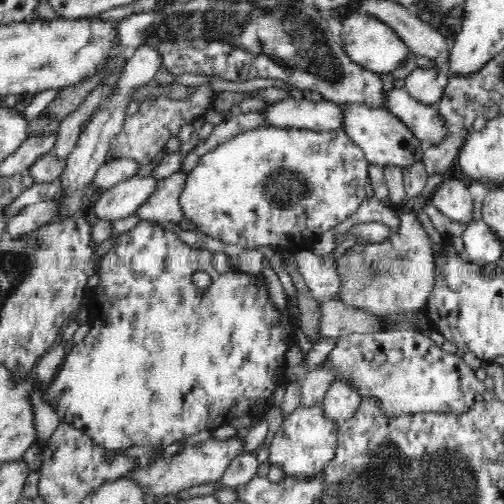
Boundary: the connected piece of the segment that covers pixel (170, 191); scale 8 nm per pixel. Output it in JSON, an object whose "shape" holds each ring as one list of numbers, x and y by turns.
{"shape":[[180,170,159,182,159,188,146,202,137,215,143,220,153,223,182,222,186,219,180,198,186,189,189,172]]}

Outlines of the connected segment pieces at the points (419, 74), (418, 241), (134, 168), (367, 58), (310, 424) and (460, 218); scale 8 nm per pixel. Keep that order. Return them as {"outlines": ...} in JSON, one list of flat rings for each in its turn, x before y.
{"outlines":[[[417,67,405,78,404,88,416,100,428,105,436,105,444,96,449,74,444,70]],[[399,209,400,226,384,242,357,242,336,260,340,273,340,294,344,304,368,310,378,316,423,311,436,284,436,245,418,214]],[[110,158,100,166,94,184,100,191,108,190,120,182,133,178,140,168,140,161,134,158]],[[359,11,347,14,343,20,340,20,340,23,339,34,346,54,365,69,378,74,390,74,392,70,400,68,408,60,411,50,406,45,406,41,380,19]],[[323,400,313,405,300,404,286,416,286,420,283,420,270,442,270,458,268,458,270,467,280,466,286,478,308,479,320,476,336,457,339,446,339,423,324,413]],[[460,178,444,181,435,190,434,206,453,221,469,223,473,220,474,198,470,194,470,184]]]}

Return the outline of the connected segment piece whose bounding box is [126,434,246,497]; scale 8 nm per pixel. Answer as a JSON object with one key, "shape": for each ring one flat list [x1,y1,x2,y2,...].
{"shape":[[234,434,226,440,209,437,206,441,193,446,186,446,172,458,159,458,147,467,134,470,126,477,136,479,144,487,149,497,153,495,170,495,200,484,214,484,223,477,230,462,239,454,243,454,246,440]]}

